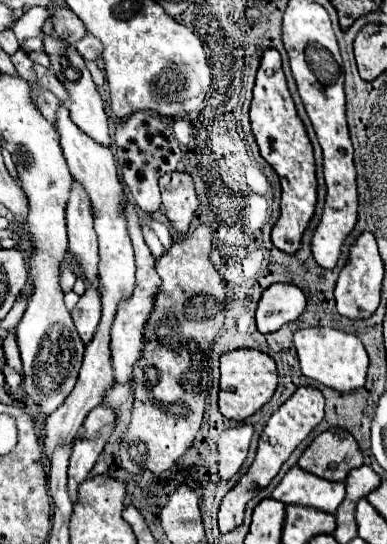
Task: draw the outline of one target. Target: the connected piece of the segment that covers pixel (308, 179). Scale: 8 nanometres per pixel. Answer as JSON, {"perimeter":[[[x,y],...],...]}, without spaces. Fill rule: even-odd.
{"perimeter":[[[266,50],[260,60],[254,98],[250,104],[250,122],[262,158],[278,172],[282,184],[282,212],[276,226],[272,228],[272,242],[278,250],[286,254],[296,254],[302,242],[302,234],[316,210],[318,184],[312,144],[300,116],[296,114],[296,106],[282,72],[280,54],[276,50]]]}

